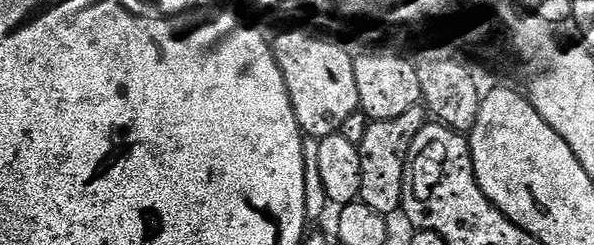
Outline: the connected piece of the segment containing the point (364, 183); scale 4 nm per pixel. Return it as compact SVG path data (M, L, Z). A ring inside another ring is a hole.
M422 107L405 110L401 118L389 118L368 123L365 138L359 143L361 154L361 190L359 200L377 210L377 214L390 217L391 212L399 212L403 202L403 175L405 162L409 158L409 146L413 138L423 129L425 112ZM424 116L424 117L423 117Z

